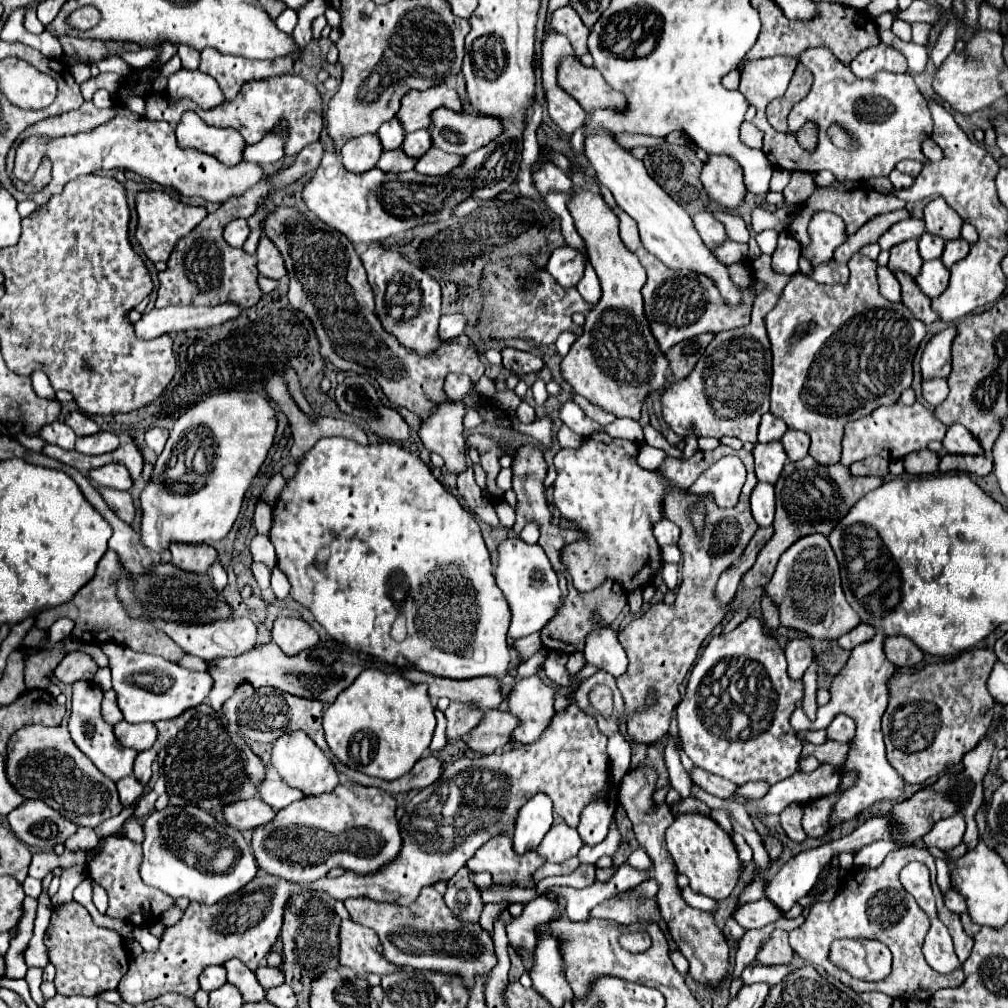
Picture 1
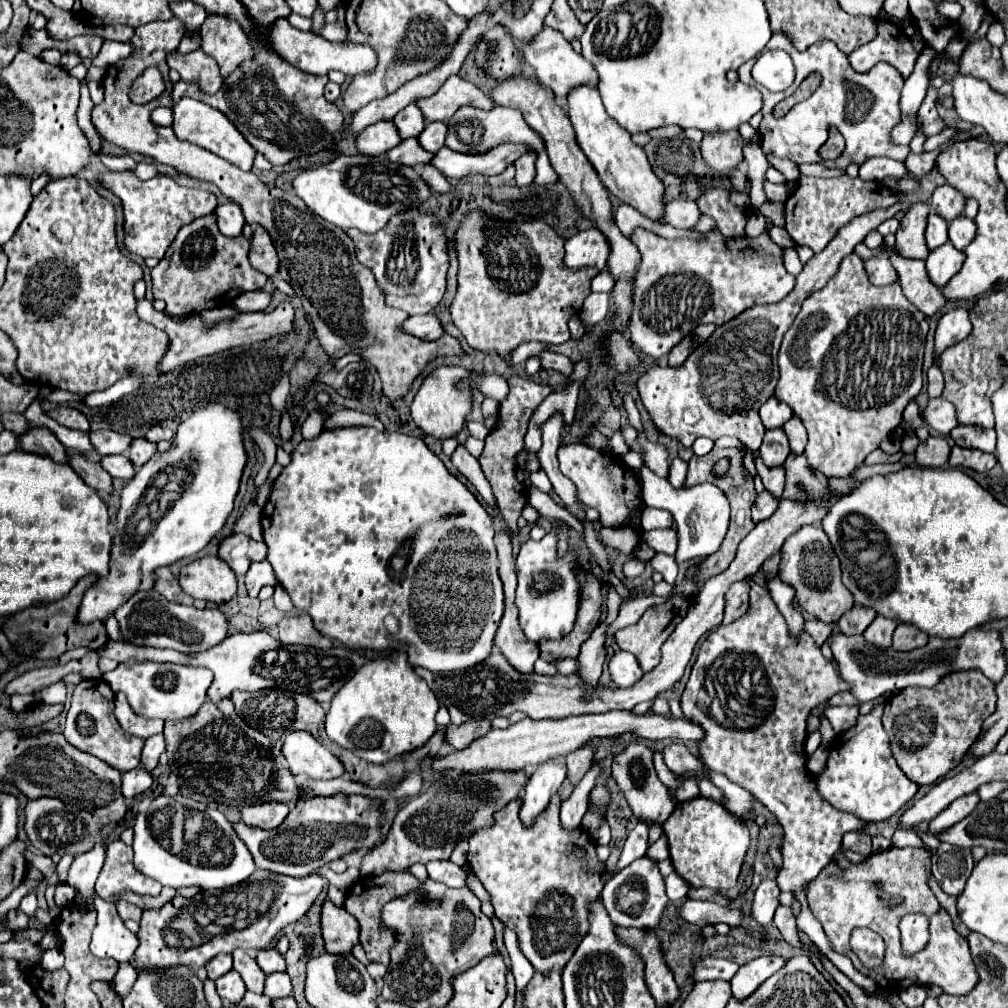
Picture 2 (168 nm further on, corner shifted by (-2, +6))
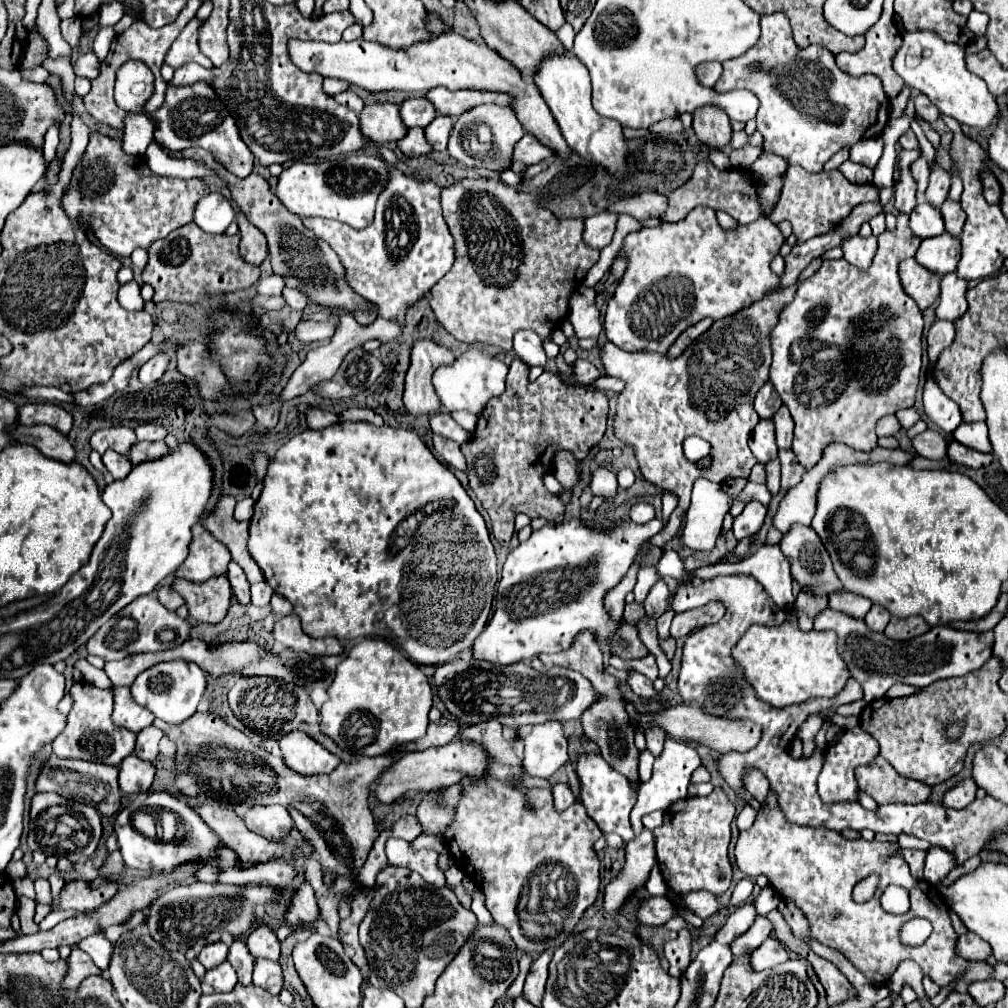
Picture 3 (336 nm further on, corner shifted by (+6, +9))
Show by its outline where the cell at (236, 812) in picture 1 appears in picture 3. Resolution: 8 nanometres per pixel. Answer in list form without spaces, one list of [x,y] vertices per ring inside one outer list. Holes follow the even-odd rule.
[[[253,806],[245,812],[243,822],[251,832],[263,834],[271,840],[285,836],[293,828],[293,820],[283,806]]]

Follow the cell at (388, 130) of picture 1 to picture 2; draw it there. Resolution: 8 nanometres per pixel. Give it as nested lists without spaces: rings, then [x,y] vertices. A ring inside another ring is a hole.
[[[411,103],[403,111],[399,111],[399,115],[395,115],[393,123],[397,125],[403,139],[417,137],[419,131],[423,131],[423,127],[427,125],[427,121],[423,119],[423,113],[419,111],[419,107],[415,103]]]

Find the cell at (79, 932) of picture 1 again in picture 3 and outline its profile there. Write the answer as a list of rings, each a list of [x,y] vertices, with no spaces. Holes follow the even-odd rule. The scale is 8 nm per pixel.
[[[77,946],[71,948],[71,954],[67,958],[67,974],[63,976],[61,980],[61,988],[65,990],[71,990],[71,992],[77,992],[81,982],[89,976],[95,976],[95,974],[101,974],[103,970],[99,970],[93,960],[83,952],[79,950]]]

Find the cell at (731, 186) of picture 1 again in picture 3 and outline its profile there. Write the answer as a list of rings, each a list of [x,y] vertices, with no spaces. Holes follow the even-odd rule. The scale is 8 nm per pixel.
[[[699,108],[699,112],[693,114],[693,130],[701,144],[725,150],[731,142],[731,124],[725,112],[719,112],[719,108]]]

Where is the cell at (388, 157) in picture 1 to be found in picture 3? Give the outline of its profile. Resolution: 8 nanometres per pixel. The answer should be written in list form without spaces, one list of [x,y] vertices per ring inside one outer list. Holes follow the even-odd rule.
[[[411,128],[407,136],[397,142],[397,148],[403,152],[403,156],[411,156],[411,158],[425,156],[433,150],[423,136],[423,128]]]

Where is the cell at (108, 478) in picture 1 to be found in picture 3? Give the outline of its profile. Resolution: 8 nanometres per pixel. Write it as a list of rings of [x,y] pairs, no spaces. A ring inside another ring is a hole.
[[[109,450],[107,454],[103,454],[103,464],[107,468],[107,472],[113,476],[113,478],[125,478],[129,472],[131,472],[131,462],[127,456],[121,456],[113,450]]]

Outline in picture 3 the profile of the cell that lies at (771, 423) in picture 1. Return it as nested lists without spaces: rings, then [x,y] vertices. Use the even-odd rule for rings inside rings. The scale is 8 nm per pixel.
[[[767,382],[755,396],[755,412],[759,414],[759,418],[773,418],[775,412],[781,408],[781,400],[779,400],[779,394],[775,392],[773,384]]]

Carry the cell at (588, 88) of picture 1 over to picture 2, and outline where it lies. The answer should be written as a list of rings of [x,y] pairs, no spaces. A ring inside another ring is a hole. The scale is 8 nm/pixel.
[[[543,27],[529,43],[521,45],[519,51],[523,55],[523,61],[529,63],[535,69],[537,81],[541,85],[547,85],[555,93],[555,99],[557,99],[557,103],[561,107],[563,107],[563,103],[567,99],[567,93],[573,87],[579,87],[579,85],[597,85],[599,83],[595,67],[591,67],[591,63],[587,63],[587,59],[583,59],[583,55],[575,53],[573,47],[571,47],[571,43],[567,39],[563,39],[563,35],[559,35],[559,31],[555,31],[551,27]]]

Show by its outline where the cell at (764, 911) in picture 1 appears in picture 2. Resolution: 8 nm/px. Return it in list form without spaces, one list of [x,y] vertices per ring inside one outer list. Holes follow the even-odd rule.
[[[687,899],[681,909],[679,915],[683,921],[691,923],[691,925],[715,925],[719,921],[725,921],[727,925],[737,925],[743,919],[743,913],[739,909],[731,909],[731,907],[721,907],[717,903],[711,901],[691,901]]]

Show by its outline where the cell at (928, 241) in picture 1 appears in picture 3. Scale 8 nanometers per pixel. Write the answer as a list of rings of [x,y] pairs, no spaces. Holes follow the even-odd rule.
[[[921,202],[921,204],[915,206],[915,210],[911,212],[909,226],[911,226],[913,234],[919,236],[921,240],[931,238],[931,236],[939,236],[939,234],[945,232],[941,212],[927,202]]]

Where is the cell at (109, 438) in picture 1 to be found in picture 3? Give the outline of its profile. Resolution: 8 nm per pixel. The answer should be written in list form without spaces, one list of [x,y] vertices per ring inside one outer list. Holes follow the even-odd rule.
[[[105,428],[105,430],[97,430],[91,436],[91,446],[99,454],[103,454],[107,450],[127,454],[135,442],[137,442],[137,438],[131,428]]]

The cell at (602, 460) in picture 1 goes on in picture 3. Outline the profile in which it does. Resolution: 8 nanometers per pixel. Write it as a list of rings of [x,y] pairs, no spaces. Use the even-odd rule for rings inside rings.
[[[559,450],[555,454],[555,464],[553,464],[553,474],[555,478],[561,482],[561,486],[571,492],[579,480],[581,480],[581,472],[579,472],[579,462],[573,456],[573,452],[569,450]]]

